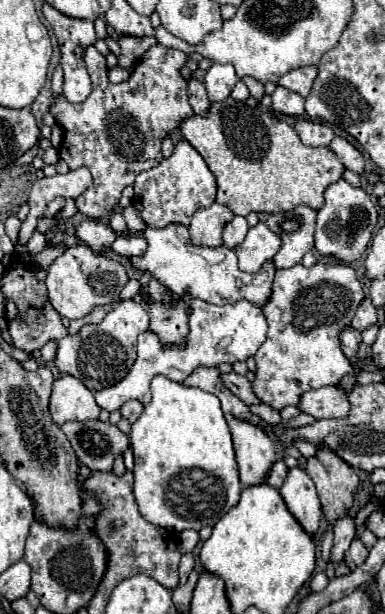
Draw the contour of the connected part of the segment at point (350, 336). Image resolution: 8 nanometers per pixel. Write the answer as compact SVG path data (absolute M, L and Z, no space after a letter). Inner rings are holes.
M348 326L348 328L344 328L340 332L340 344L342 344L342 352L344 352L346 358L354 358L356 356L360 340L362 340L360 332L356 332L352 326Z

